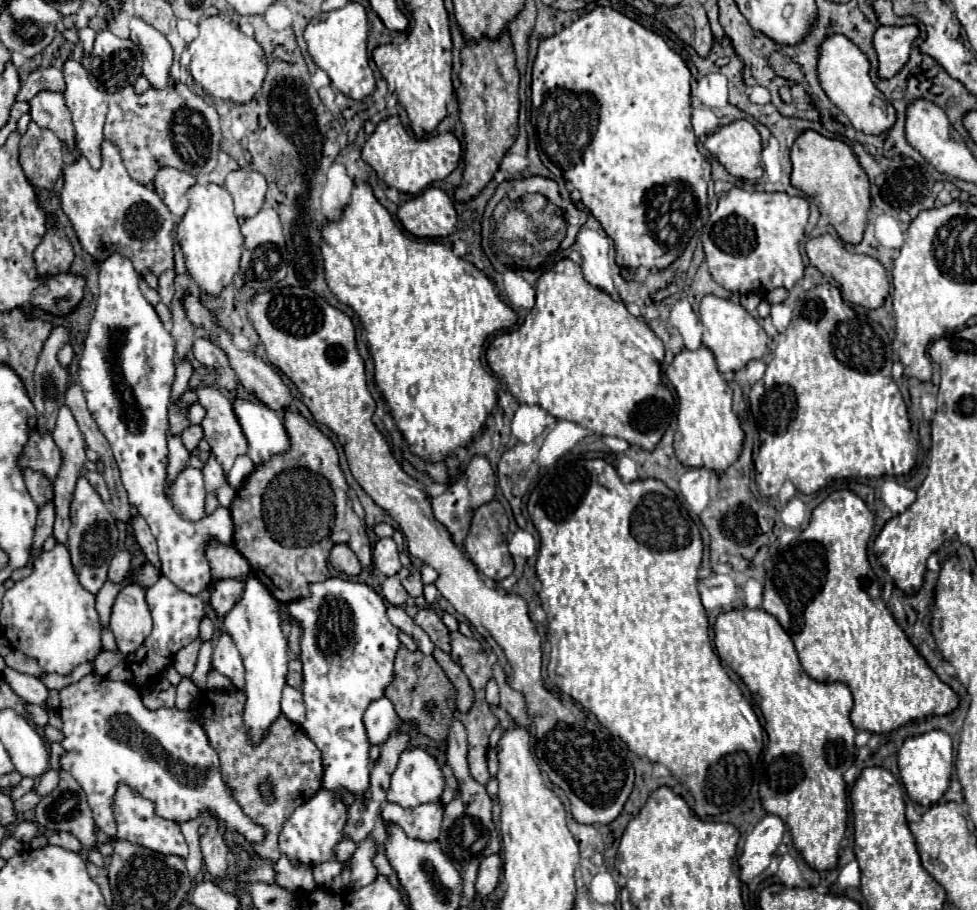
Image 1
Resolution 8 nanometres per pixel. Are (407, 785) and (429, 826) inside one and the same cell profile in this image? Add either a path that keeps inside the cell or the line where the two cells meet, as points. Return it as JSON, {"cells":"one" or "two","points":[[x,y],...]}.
{"cells":"two","points":[[386,802],[396,803],[397,805],[401,805],[401,807],[404,808],[416,807],[417,805],[422,805],[423,803],[440,802]]}

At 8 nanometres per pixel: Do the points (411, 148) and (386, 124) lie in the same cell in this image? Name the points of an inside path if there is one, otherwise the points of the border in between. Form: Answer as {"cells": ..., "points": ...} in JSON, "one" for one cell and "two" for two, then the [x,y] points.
{"cells":"one","points":[[398,150],[384,136]]}

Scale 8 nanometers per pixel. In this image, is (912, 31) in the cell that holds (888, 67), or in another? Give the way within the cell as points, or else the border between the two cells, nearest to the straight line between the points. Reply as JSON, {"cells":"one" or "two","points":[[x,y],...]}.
{"cells":"one","points":[[883,52]]}

